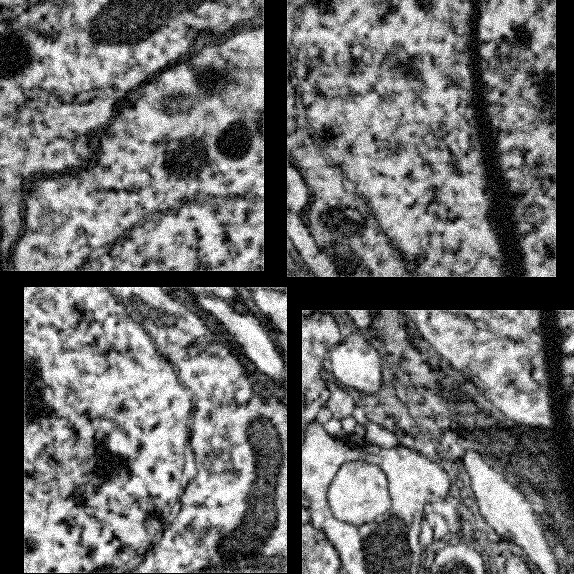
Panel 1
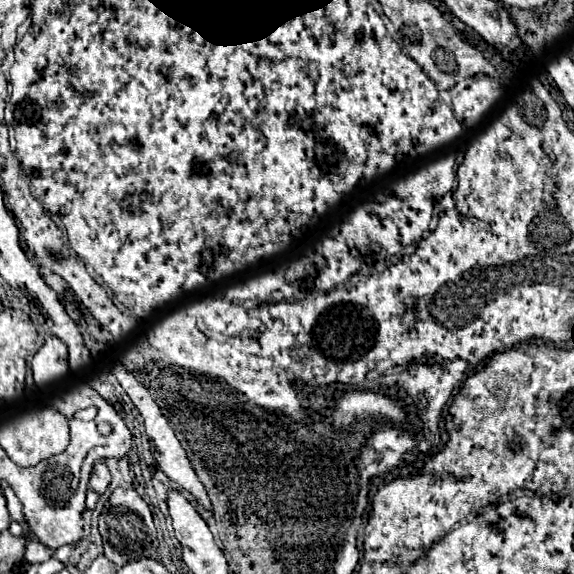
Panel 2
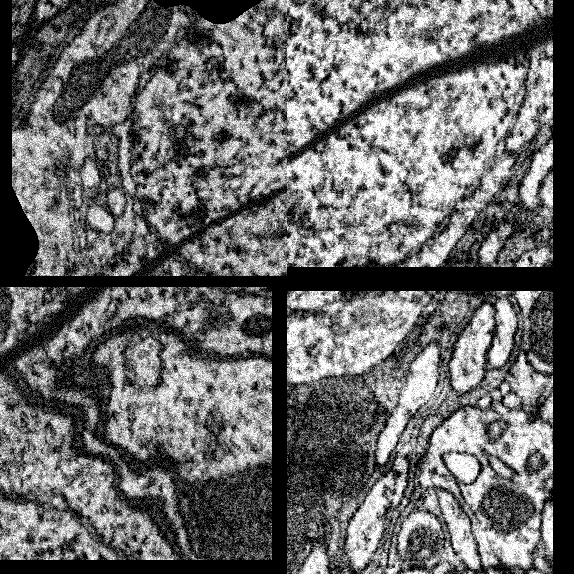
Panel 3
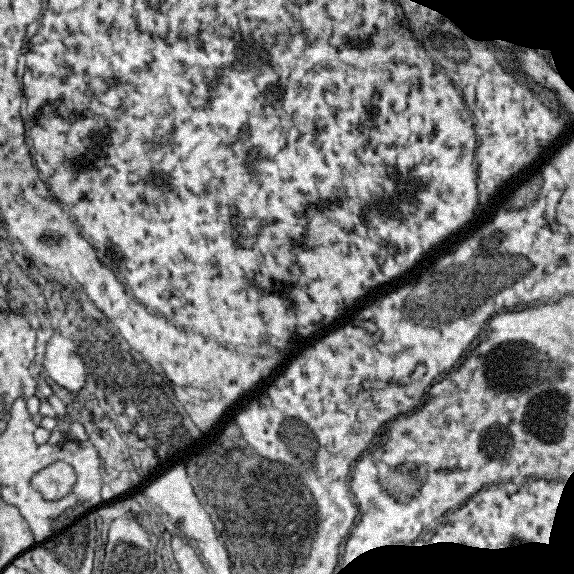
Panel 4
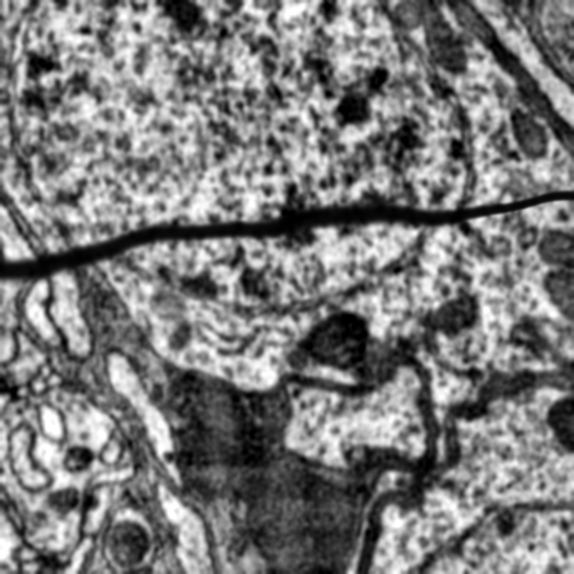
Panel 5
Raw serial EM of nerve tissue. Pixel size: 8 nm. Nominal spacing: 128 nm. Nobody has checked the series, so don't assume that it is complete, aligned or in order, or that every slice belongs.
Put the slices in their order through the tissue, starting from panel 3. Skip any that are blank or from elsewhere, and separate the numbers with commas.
3, 5, 2, 1, 4

